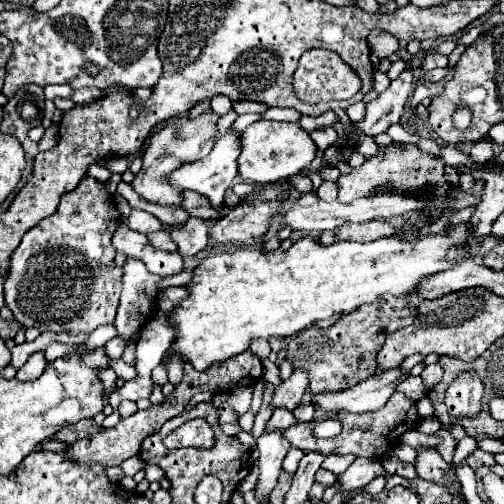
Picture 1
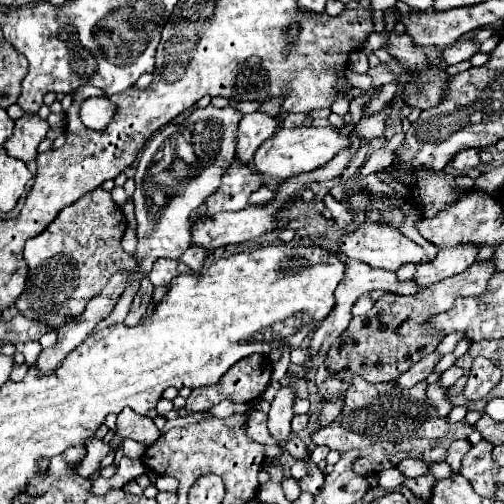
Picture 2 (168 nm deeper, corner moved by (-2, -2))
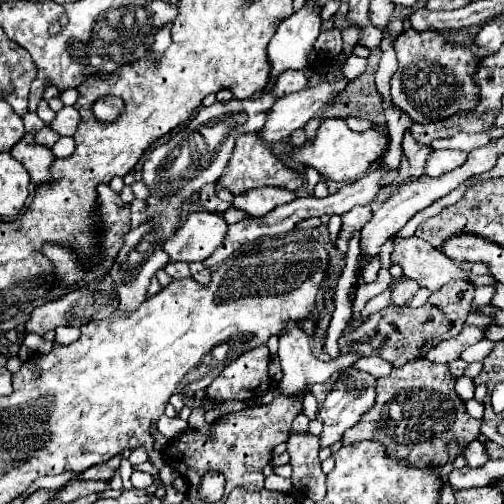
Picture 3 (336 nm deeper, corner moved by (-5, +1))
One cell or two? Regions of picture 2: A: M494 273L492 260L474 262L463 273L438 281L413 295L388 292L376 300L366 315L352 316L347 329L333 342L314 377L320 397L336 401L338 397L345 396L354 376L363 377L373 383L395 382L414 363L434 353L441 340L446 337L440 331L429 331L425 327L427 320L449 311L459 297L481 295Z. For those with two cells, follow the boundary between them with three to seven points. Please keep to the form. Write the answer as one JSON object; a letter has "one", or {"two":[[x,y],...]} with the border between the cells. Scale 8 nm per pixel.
{"A":"one"}

